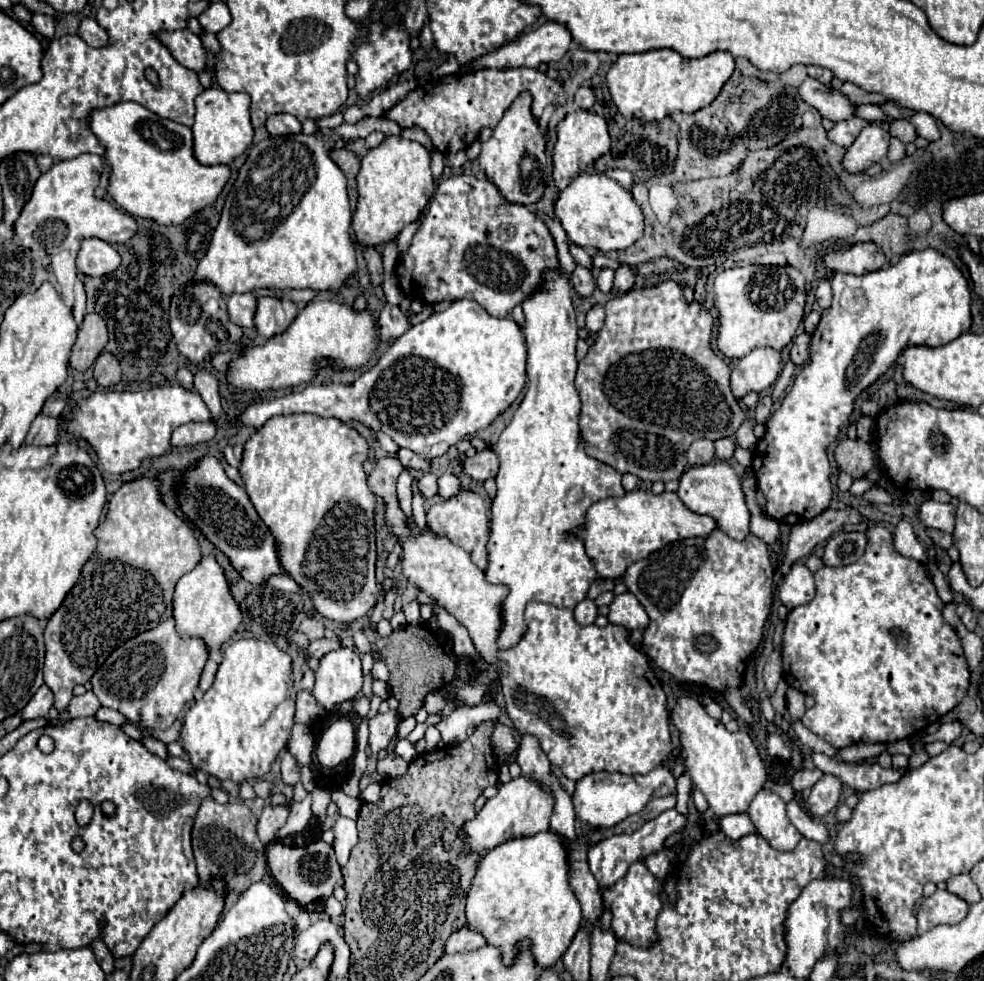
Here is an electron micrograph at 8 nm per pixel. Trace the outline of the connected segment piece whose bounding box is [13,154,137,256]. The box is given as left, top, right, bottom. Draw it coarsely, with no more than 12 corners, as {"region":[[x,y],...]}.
{"region":[[97,154],[39,176],[13,242],[49,256],[93,236],[127,242],[135,218],[95,198]]}

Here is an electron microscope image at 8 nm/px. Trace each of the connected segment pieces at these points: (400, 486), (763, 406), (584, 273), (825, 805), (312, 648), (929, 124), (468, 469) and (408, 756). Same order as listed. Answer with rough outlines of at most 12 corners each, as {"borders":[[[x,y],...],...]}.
{"borders":[[[403,470],[397,482],[401,510],[409,526],[411,518],[411,478],[409,470]],[[763,394],[757,402],[757,424],[771,416],[771,394]],[[575,266],[573,288],[581,296],[595,290],[595,278],[589,268]],[[823,776],[807,798],[813,816],[839,804],[843,782]],[[313,640],[309,654],[323,658],[327,652],[341,648],[339,640]],[[917,112],[911,118],[917,134],[939,140],[939,128],[931,114]],[[481,450],[461,460],[463,474],[487,480],[497,474],[493,450]],[[409,740],[395,744],[395,754],[411,762],[417,752]]]}

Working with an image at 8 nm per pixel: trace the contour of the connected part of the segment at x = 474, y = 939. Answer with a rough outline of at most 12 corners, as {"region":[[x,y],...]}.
{"region":[[463,926],[445,942],[445,954],[485,946],[481,932]]}

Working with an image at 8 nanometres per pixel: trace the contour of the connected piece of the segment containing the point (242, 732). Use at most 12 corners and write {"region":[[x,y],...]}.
{"region":[[225,648],[183,748],[219,780],[261,778],[291,738],[291,656]]}

